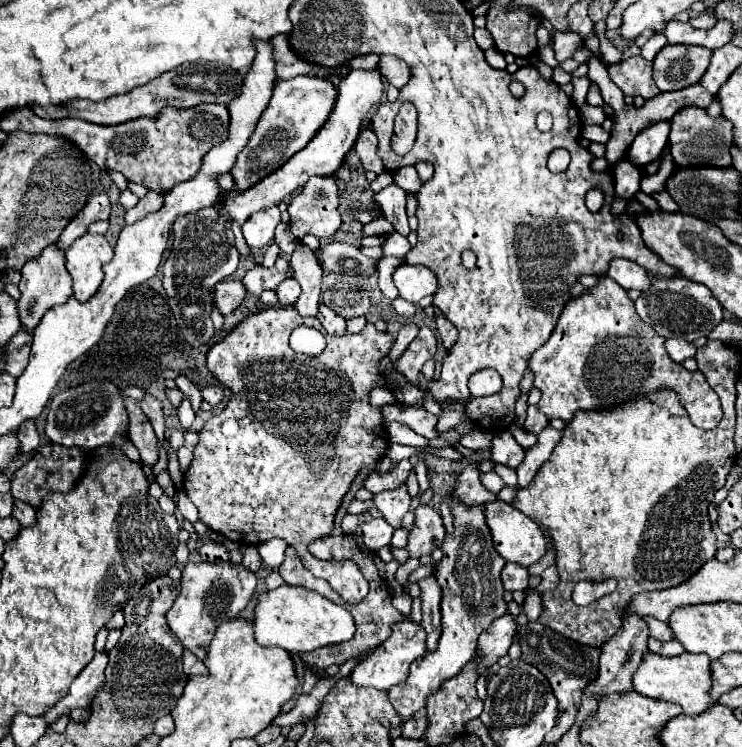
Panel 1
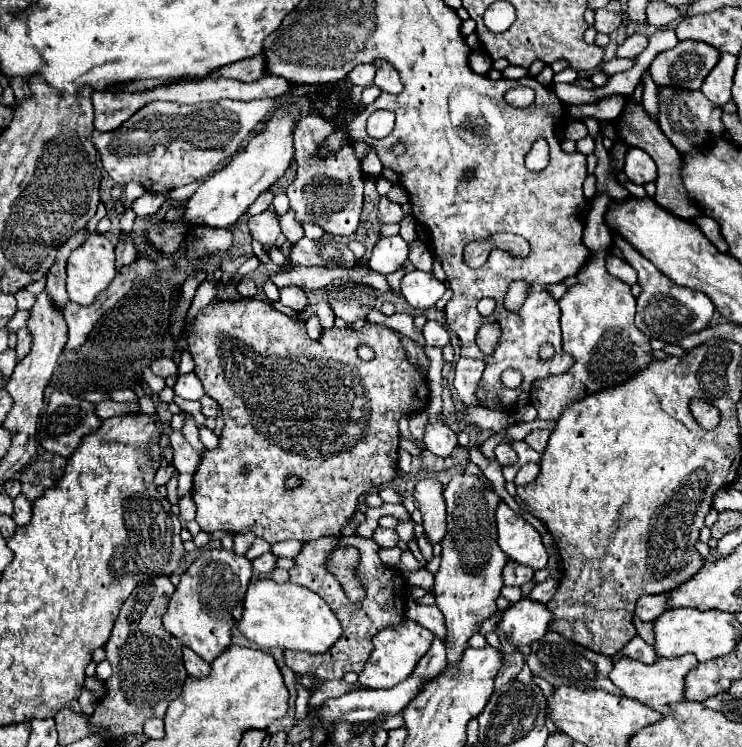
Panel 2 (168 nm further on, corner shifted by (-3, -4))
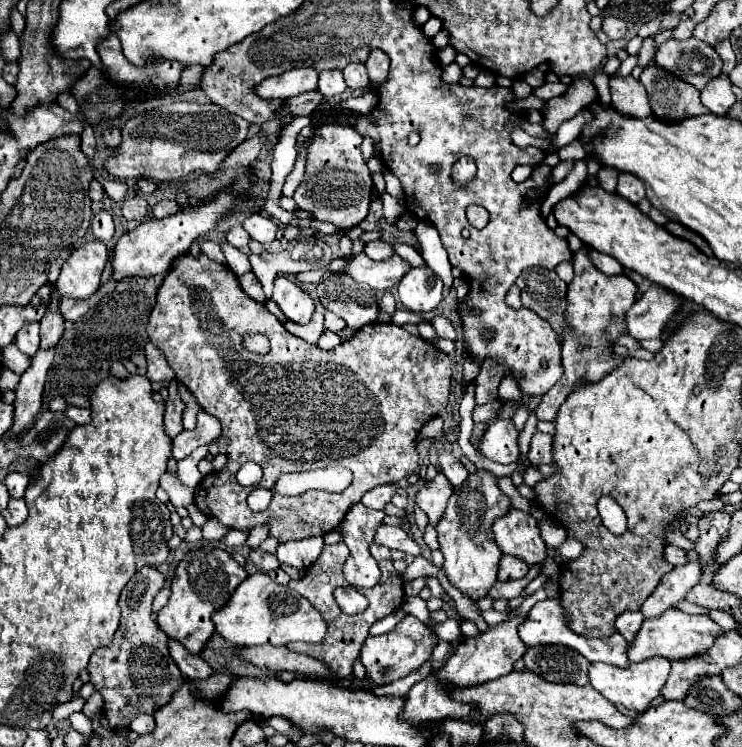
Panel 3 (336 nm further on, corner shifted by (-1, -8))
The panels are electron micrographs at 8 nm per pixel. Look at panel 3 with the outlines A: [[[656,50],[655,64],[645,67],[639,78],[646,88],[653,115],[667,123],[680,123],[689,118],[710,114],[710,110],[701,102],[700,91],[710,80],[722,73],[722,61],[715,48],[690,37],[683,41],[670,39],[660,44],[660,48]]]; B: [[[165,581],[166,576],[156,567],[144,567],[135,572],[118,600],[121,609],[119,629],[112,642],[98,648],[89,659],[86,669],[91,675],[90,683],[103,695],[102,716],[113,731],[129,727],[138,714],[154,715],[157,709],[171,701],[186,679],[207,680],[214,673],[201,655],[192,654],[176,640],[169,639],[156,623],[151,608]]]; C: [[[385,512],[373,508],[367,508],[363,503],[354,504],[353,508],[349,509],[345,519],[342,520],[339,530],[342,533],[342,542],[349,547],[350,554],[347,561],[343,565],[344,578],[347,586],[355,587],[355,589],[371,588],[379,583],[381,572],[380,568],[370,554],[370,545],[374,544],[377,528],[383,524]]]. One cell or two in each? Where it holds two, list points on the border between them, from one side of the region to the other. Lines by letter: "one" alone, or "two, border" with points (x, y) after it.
A: two, border (654, 64), (690, 83), (699, 91)
B: two, border (170, 639), (168, 641), (169, 655), (185, 679)
C: one

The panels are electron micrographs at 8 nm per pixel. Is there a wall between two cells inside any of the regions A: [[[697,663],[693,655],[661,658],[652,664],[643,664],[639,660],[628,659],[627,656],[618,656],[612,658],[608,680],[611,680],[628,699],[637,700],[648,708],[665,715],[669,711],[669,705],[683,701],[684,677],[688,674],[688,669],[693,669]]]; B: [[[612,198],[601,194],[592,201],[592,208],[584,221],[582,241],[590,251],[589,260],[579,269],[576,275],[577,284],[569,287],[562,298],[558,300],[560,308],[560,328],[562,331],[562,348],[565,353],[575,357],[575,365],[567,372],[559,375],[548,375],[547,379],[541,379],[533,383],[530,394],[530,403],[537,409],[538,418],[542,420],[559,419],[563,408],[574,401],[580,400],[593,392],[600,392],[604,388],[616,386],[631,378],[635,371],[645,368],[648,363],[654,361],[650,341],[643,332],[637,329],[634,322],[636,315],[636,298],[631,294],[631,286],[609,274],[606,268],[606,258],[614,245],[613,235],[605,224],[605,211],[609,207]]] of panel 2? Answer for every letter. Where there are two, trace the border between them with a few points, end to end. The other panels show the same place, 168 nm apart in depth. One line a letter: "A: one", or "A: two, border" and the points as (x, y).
A: one
B: one

